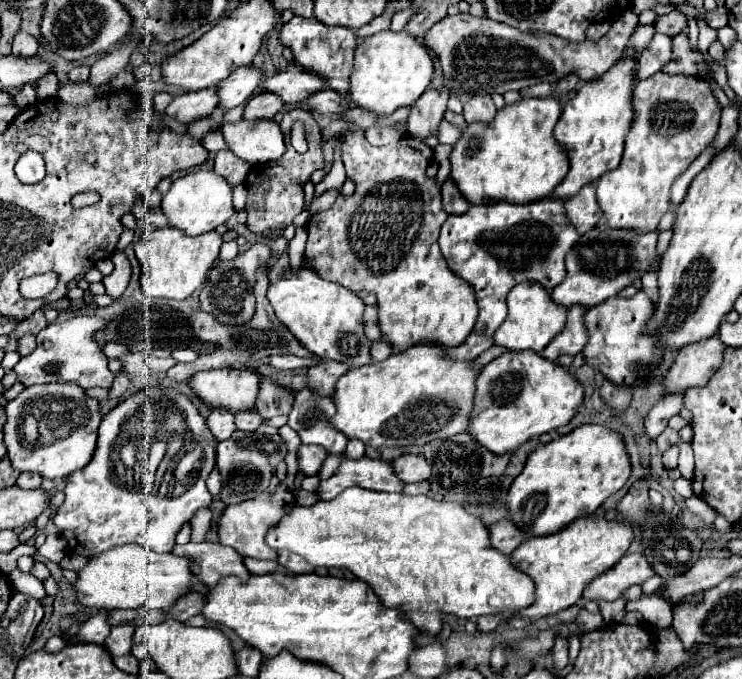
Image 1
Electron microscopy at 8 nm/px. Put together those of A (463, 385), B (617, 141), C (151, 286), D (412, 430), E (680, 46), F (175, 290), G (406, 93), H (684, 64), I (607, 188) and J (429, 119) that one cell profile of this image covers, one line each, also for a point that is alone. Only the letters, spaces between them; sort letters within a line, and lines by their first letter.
A D
B
C F
E H
G
I
J

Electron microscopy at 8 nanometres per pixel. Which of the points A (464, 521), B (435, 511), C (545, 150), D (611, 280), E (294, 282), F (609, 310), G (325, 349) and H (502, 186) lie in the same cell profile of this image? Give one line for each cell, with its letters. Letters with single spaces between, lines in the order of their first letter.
A B
C H
D
E G
F

